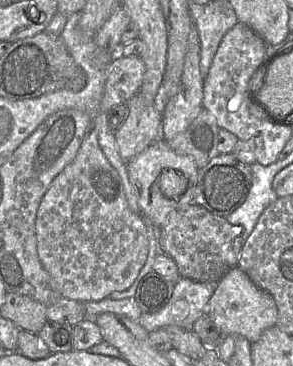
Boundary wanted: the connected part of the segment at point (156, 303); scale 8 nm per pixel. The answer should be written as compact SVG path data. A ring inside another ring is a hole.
M154 270L147 273L139 282L134 294L142 313L155 313L170 300L175 283Z

